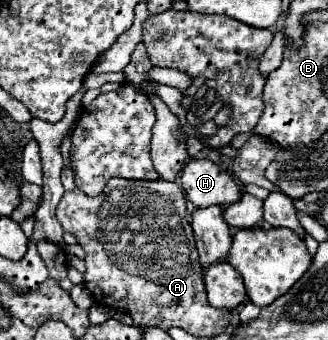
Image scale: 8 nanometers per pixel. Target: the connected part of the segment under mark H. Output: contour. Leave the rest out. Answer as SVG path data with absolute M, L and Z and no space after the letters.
M189 159L181 171L181 187L195 207L227 207L241 197L233 177L211 159Z

